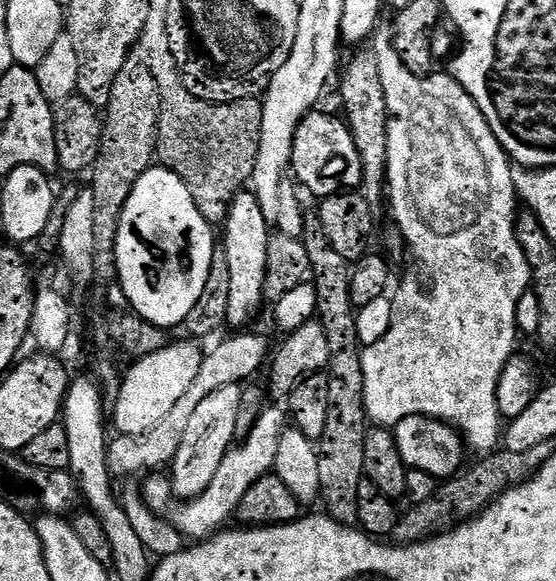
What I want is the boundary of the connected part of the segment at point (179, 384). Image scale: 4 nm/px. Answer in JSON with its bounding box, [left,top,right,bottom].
[113,339,203,436]

